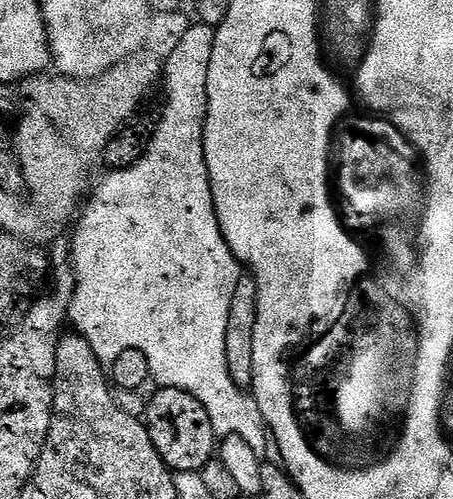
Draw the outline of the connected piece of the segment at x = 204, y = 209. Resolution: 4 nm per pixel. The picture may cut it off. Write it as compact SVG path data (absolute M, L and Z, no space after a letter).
M191 23L188 27L188 31L182 36L181 43L174 48L173 53L163 61L163 75L165 78L165 89L167 85L167 106L163 109L163 118L159 121L159 126L153 129L151 133L151 141L147 145L145 155L141 155L141 159L128 169L117 169L108 172L107 178L100 183L95 189L95 194L91 197L91 202L83 209L83 218L79 221L79 226L75 229L75 241L73 240L73 268L75 270L75 294L73 295L73 303L69 310L69 321L72 325L74 332L80 334L87 340L89 347L93 347L93 355L97 355L97 359L104 367L110 366L113 359L117 359L117 355L121 355L121 351L129 351L130 349L136 349L141 351L141 355L145 355L145 359L149 359L149 371L151 372L151 381L156 386L165 389L180 389L185 391L189 395L193 395L193 399L197 399L197 403L201 403L201 407L205 407L205 411L209 411L209 420L213 422L213 431L216 438L222 439L229 435L241 435L241 439L245 439L245 443L249 443L249 447L253 447L253 451L257 451L261 455L266 454L268 445L269 449L269 430L266 421L264 421L261 411L259 410L258 403L255 402L254 396L250 392L244 391L237 387L237 383L233 383L233 378L229 376L229 363L225 363L225 335L227 334L227 328L229 327L229 307L233 303L233 290L237 287L237 279L241 272L241 266L239 261L233 255L233 251L229 247L229 243L225 243L225 235L221 231L219 226L219 220L217 219L217 211L215 210L215 200L213 199L213 191L211 190L211 176L207 170L207 164L205 163L205 147L203 146L203 121L207 117L207 76L209 75L209 59L213 59L213 43L215 42L216 28L213 26L202 25L200 23Z

